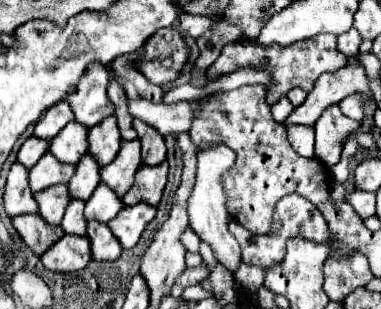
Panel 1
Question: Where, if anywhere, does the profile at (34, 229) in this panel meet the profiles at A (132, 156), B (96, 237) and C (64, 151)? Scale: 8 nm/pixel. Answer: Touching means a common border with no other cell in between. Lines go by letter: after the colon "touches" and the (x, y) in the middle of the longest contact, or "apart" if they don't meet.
A: apart
B: apart
C: apart

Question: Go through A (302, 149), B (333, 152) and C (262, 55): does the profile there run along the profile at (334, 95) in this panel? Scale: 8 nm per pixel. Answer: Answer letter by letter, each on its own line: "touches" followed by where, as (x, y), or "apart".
A: touches (299, 124)
B: touches (323, 111)
C: touches (325, 73)

